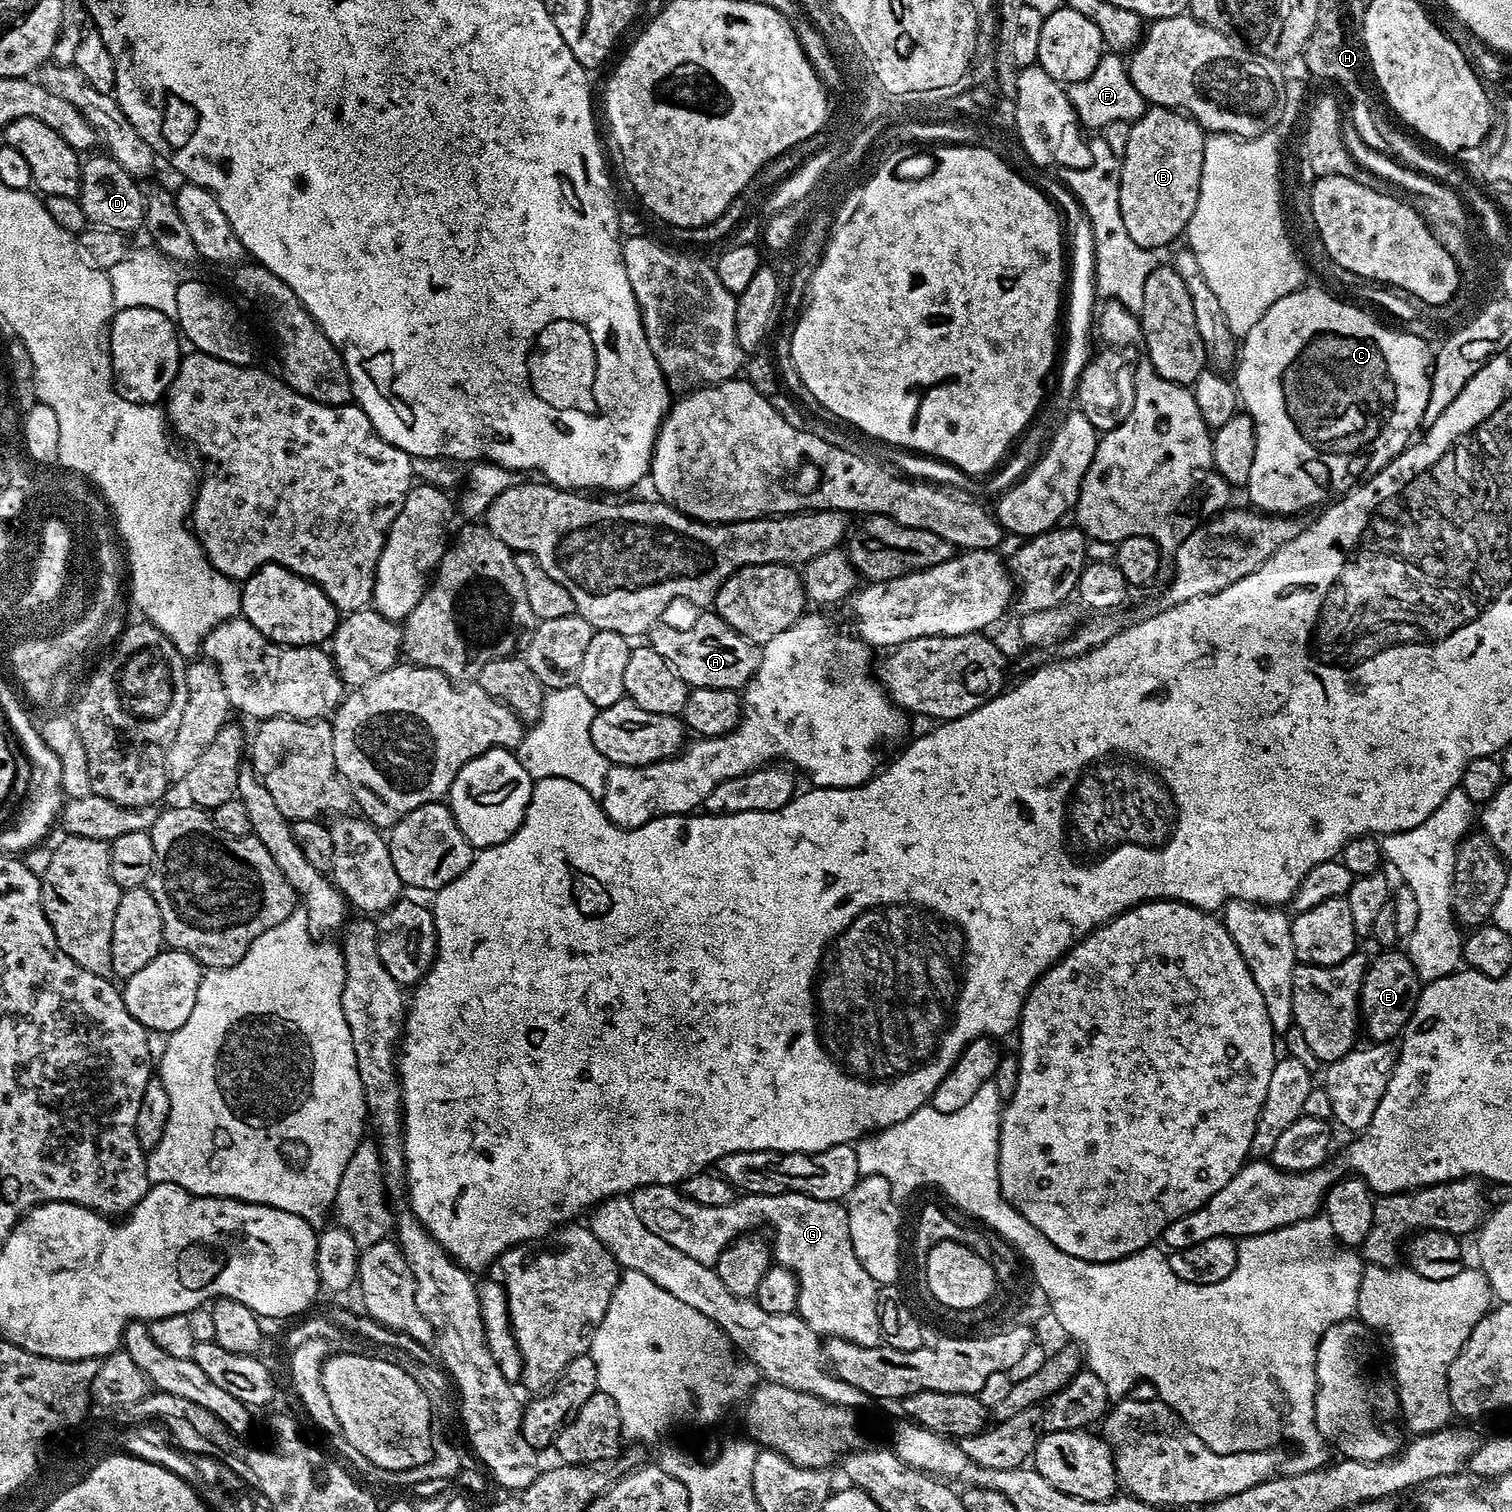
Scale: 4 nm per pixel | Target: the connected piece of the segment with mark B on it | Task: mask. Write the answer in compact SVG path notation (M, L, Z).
M1149 107L1139 120L1130 127L1130 138L1126 142L1126 150L1122 153L1120 161L1121 189L1119 191L1120 210L1122 219L1126 224L1126 231L1140 247L1151 250L1164 248L1167 244L1172 244L1176 239L1183 237L1188 231L1188 223L1194 214L1194 206L1198 206L1198 194L1200 193L1200 183L1202 182L1202 162L1204 161L1204 141L1206 133L1191 116L1174 108Z

